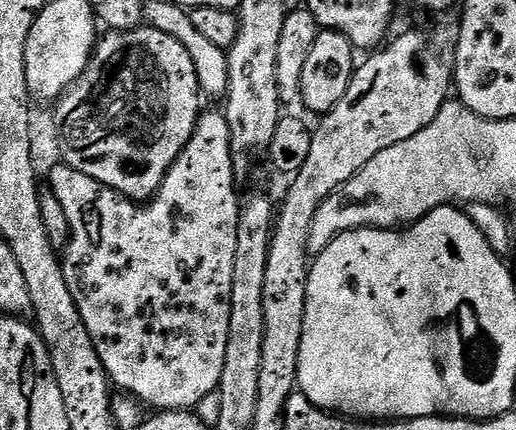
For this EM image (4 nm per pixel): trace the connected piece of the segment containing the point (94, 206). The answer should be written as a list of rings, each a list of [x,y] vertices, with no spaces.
[[[203,112],[198,118],[194,134],[184,147],[182,154],[172,163],[170,174],[156,191],[156,195],[145,203],[135,203],[126,197],[121,197],[116,191],[104,187],[104,183],[96,183],[96,179],[88,179],[80,171],[68,167],[64,163],[50,173],[49,192],[60,199],[60,207],[64,207],[64,215],[68,215],[70,224],[70,241],[61,254],[64,283],[68,283],[68,291],[72,291],[77,309],[80,311],[82,322],[92,336],[93,345],[101,362],[104,363],[106,376],[110,378],[111,386],[115,390],[123,389],[131,393],[138,401],[143,401],[150,411],[165,411],[167,409],[197,410],[199,403],[215,392],[220,383],[220,371],[224,371],[224,351],[228,351],[228,319],[230,318],[230,304],[232,303],[232,271],[236,256],[236,227],[240,219],[240,196],[234,186],[236,174],[234,171],[235,154],[230,147],[230,128],[226,122],[225,112]]]

